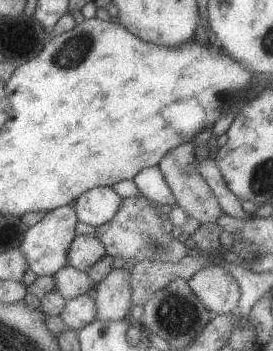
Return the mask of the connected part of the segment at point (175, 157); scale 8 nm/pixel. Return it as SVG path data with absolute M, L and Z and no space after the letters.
M192 142L181 143L172 148L159 162L158 169L172 192L175 205L182 208L186 214L192 216L202 225L203 223L217 223L217 219L223 214L216 198L209 187L201 180L195 172L196 156L199 153L193 147Z

